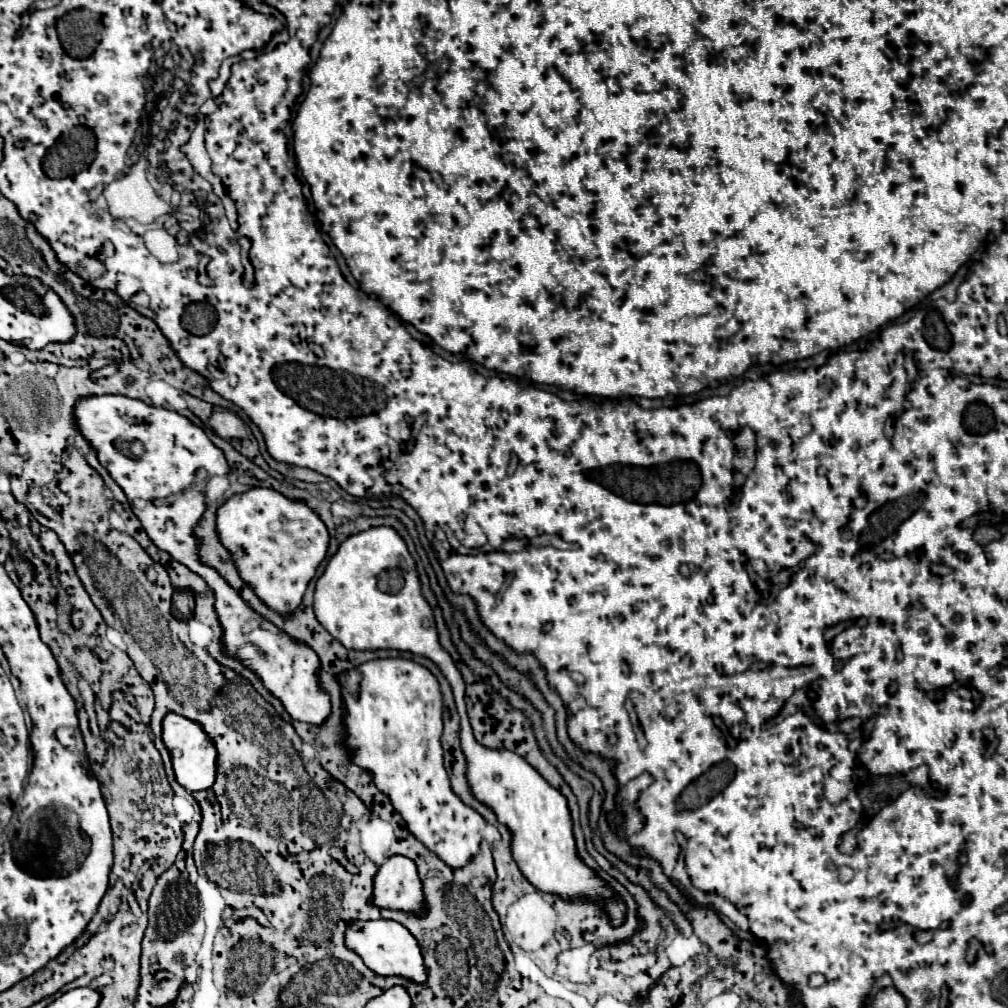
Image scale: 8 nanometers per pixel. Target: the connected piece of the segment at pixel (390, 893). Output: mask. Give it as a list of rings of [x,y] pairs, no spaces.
[[[405,856],[387,858],[375,876],[373,902],[381,908],[423,912],[423,892],[415,862]]]

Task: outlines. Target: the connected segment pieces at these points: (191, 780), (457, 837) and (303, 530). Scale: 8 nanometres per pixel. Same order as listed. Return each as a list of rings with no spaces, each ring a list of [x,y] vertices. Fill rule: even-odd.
[[[167,714],[163,718],[163,742],[171,754],[175,778],[185,790],[207,790],[215,782],[215,746],[207,740],[207,734],[199,728],[199,724],[179,714]]]
[[[381,658],[369,660],[357,668],[361,672],[359,684],[359,700],[347,704],[345,708],[345,738],[341,746],[349,752],[353,764],[363,768],[371,774],[375,786],[389,796],[393,808],[403,816],[407,828],[419,836],[419,840],[437,854],[447,866],[461,868],[467,864],[479,850],[481,834],[485,830],[485,820],[469,806],[465,806],[451,790],[449,776],[443,766],[443,746],[441,746],[441,732],[443,732],[443,704],[439,696],[439,682],[435,676],[413,660],[403,658]]]
[[[251,488],[243,494],[235,494],[229,500],[225,500],[217,508],[217,536],[223,548],[231,552],[239,578],[253,588],[257,598],[267,608],[271,608],[273,612],[285,618],[299,608],[307,584],[315,576],[315,570],[321,564],[321,560],[325,558],[327,544],[329,544],[327,528],[317,518],[317,514],[313,514],[303,502],[289,500],[283,494],[269,488]]]

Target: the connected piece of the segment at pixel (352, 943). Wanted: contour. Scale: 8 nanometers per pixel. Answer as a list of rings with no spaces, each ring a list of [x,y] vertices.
[[[357,920],[347,926],[347,948],[357,952],[365,966],[379,976],[403,976],[419,986],[427,982],[427,968],[415,936],[395,920]]]

